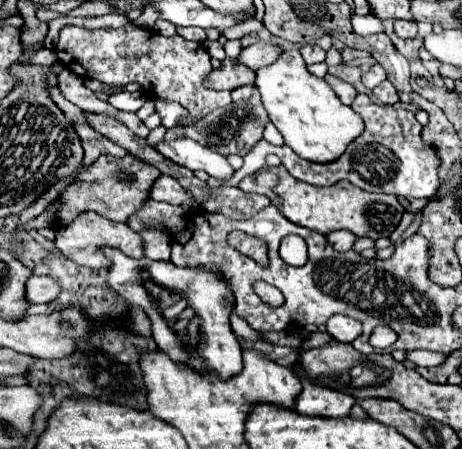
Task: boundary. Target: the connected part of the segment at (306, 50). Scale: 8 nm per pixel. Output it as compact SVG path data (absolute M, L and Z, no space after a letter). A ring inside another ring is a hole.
M306 44L306 46L300 48L300 54L302 54L302 58L304 58L306 64L316 64L316 62L324 62L326 50L322 50L320 46L310 46L310 44Z

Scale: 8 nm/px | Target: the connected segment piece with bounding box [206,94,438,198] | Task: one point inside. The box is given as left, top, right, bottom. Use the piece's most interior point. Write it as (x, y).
(389, 157)

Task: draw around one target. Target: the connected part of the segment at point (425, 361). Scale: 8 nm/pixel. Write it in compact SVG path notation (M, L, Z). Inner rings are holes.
M410 350L410 352L406 352L406 360L414 362L416 366L436 366L444 358L446 356L442 356L442 354L432 354L432 352L426 352L426 350Z

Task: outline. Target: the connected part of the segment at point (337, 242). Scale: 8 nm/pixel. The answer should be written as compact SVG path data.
M336 230L336 232L328 234L326 238L328 238L328 242L332 242L332 246L334 246L336 250L342 250L342 252L352 250L352 246L354 246L354 242L356 242L356 234L352 234L352 232L348 232L348 230Z

